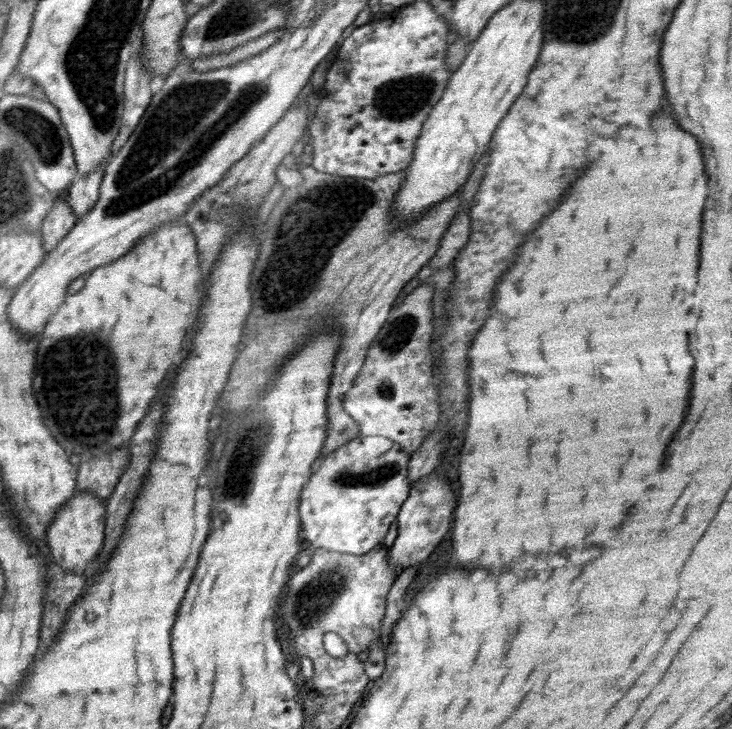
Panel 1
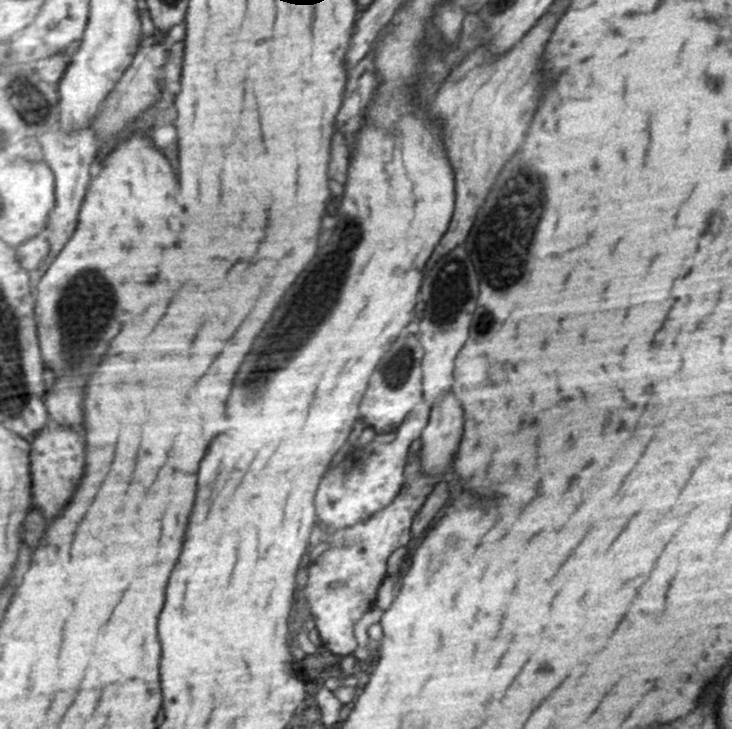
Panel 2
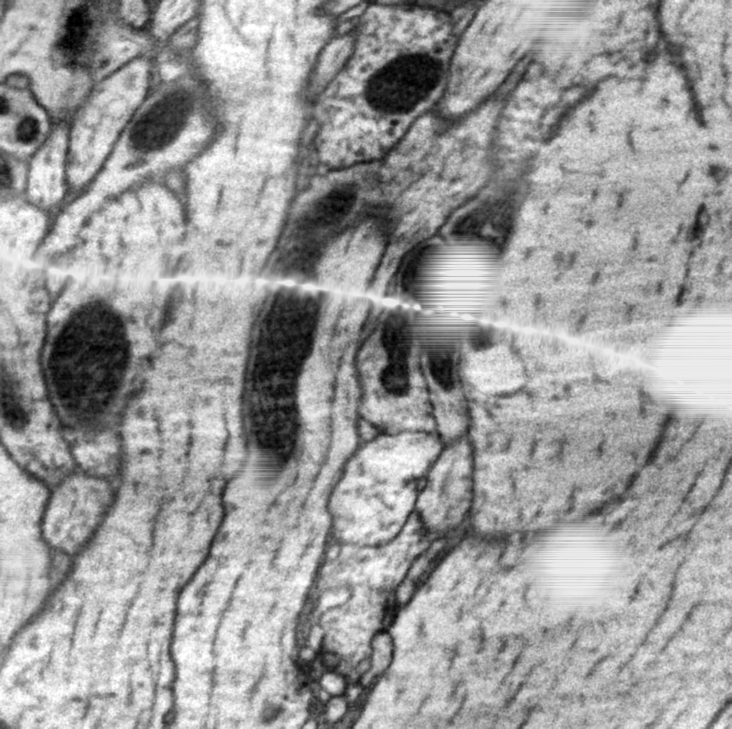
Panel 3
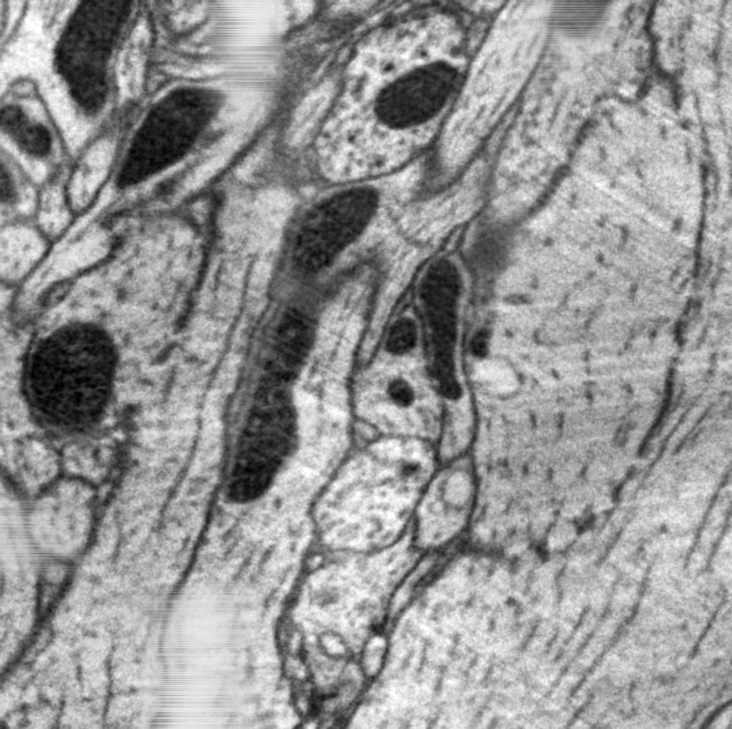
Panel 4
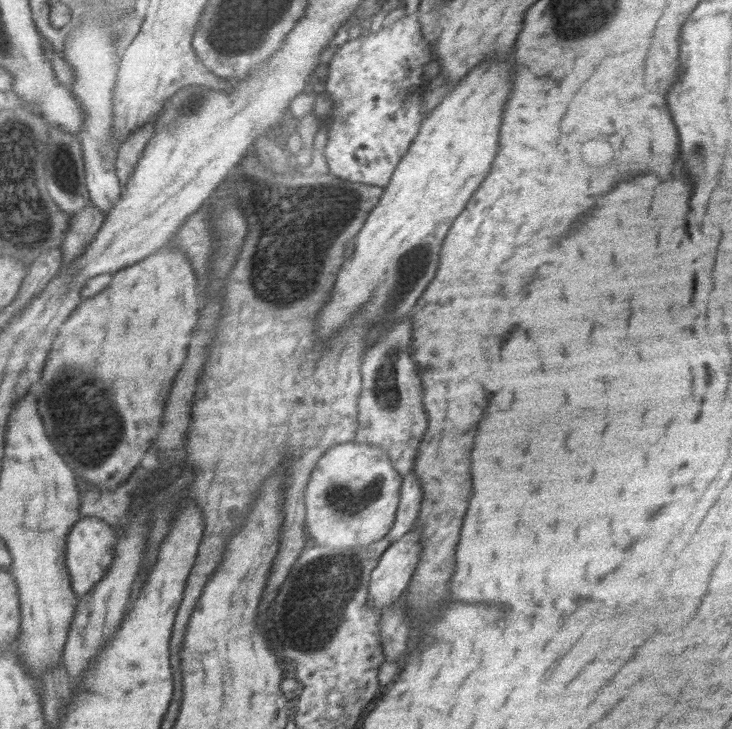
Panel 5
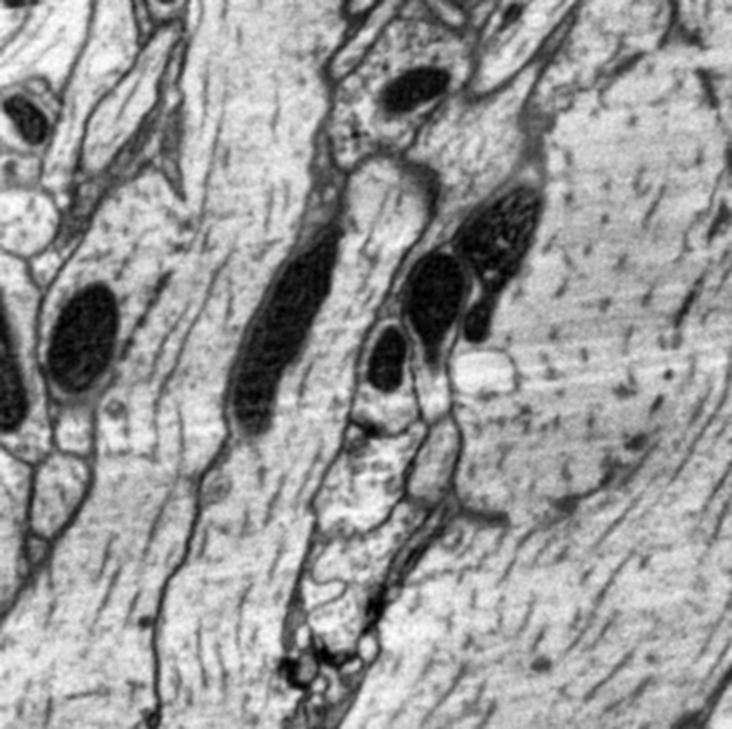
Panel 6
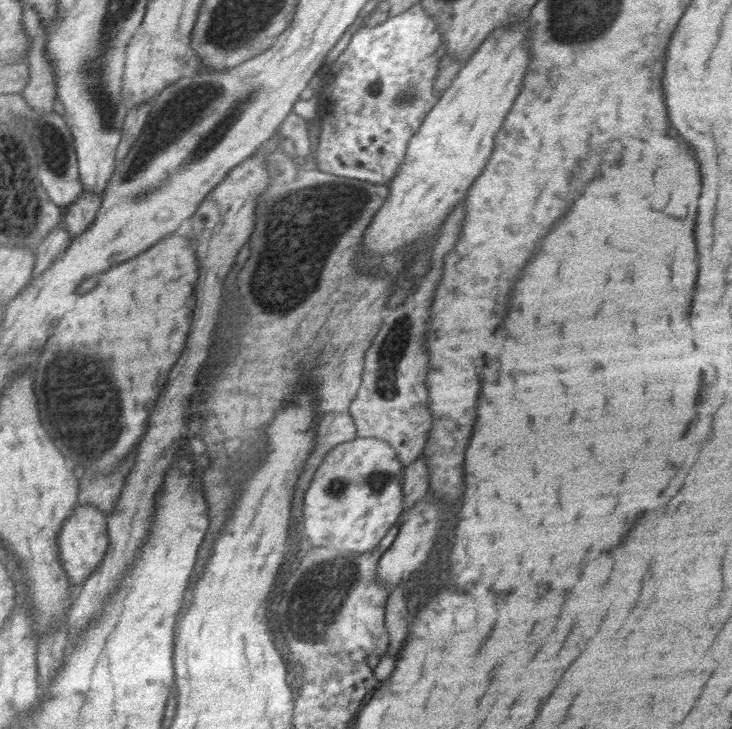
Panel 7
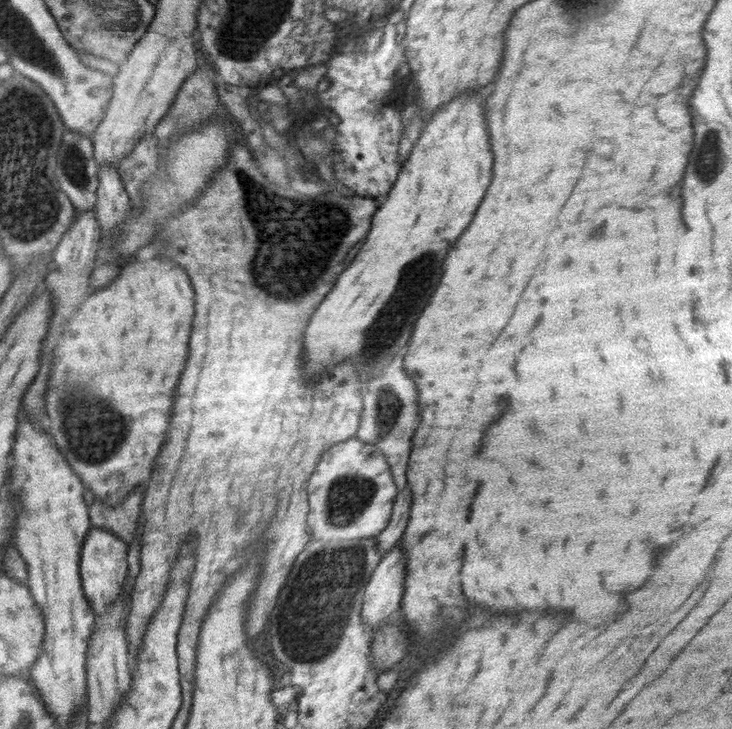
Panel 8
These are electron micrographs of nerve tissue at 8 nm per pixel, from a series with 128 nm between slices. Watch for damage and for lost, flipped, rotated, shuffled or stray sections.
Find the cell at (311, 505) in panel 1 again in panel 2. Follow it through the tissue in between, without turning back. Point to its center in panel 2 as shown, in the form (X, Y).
(370, 478)

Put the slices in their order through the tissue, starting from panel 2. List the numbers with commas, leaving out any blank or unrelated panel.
2, 6, 3, 4, 1, 7, 5, 8

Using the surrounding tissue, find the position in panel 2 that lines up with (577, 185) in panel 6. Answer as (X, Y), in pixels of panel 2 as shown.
(570, 185)

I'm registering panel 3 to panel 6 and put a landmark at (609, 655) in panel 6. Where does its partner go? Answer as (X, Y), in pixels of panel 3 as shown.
(614, 659)

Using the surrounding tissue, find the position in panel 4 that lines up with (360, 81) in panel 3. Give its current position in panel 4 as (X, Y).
(371, 95)

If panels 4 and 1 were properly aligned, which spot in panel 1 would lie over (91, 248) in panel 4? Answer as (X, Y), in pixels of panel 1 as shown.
(95, 239)

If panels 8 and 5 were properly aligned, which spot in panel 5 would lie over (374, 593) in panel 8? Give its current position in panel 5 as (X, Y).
(373, 595)

